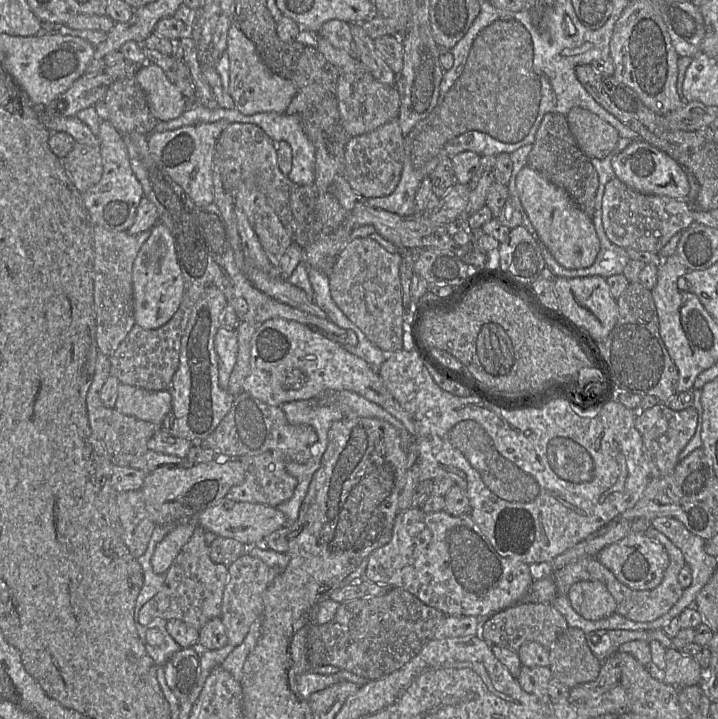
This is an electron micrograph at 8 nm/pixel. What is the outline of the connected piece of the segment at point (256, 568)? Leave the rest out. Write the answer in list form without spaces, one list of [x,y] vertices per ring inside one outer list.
[[[251,555],[241,556],[228,569],[229,578],[223,593],[221,620],[227,630],[228,644],[237,647],[244,641],[252,623],[257,619],[262,622],[263,595],[274,579],[270,581],[268,565]]]

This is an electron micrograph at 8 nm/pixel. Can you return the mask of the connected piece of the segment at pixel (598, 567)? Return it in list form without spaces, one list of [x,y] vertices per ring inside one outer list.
[[[652,525],[644,532],[650,539],[658,541],[669,556],[669,565],[666,568],[661,583],[650,590],[635,590],[621,583],[614,574],[605,567],[596,557],[589,561],[587,571],[588,580],[599,580],[605,584],[608,591],[616,601],[615,613],[635,622],[651,622],[667,613],[674,604],[681,598],[684,588],[678,581],[678,574],[685,566],[685,560],[681,550],[662,532],[658,531]]]

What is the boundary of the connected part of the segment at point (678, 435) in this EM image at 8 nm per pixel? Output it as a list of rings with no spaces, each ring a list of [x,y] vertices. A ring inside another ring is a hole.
[[[659,403],[647,410],[641,409],[640,406],[632,410],[635,411],[635,427],[642,437],[643,452],[650,468],[651,478],[670,474],[680,461],[680,452],[695,434],[698,418],[696,409],[692,406],[681,411],[674,411],[666,404]]]

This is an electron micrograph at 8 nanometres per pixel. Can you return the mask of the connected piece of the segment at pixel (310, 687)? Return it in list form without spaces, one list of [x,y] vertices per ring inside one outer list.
[[[340,670],[333,675],[319,674],[314,671],[308,671],[301,675],[297,681],[297,690],[306,701],[311,694],[328,688],[339,682],[352,682],[362,686],[368,682],[366,678],[353,674],[346,670]]]

